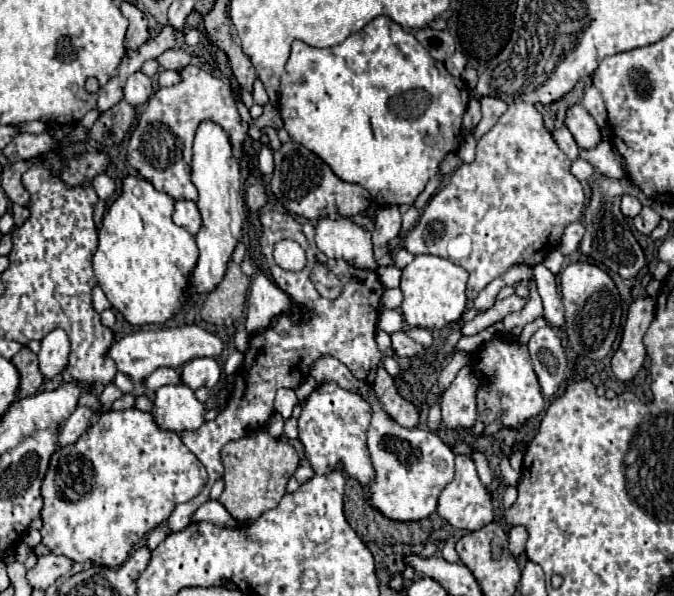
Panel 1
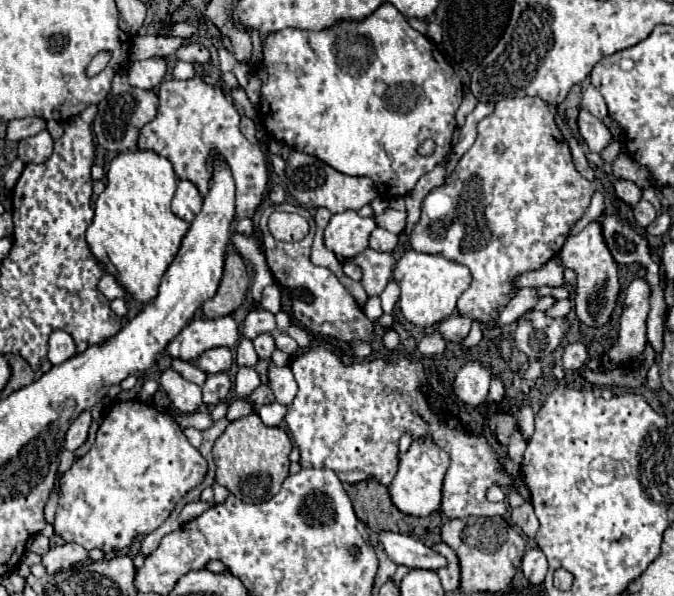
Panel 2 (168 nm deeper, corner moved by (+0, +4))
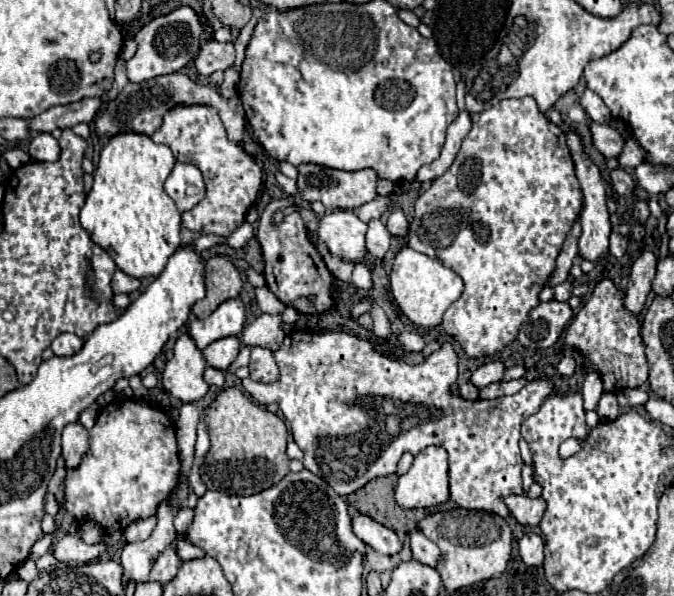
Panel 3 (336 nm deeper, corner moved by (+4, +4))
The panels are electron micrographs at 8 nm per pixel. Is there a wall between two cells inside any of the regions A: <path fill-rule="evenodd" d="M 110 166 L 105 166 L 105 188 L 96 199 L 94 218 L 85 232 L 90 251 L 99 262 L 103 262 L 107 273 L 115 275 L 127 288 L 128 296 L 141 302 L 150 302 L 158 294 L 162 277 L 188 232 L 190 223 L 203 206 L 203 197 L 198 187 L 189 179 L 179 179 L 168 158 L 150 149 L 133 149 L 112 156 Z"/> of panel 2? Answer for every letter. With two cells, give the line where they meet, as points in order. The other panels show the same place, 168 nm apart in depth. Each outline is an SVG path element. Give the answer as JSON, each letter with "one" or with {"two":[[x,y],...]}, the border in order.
{"A":{"two":[[179,179],[170,202],[170,208],[189,223]]}}

